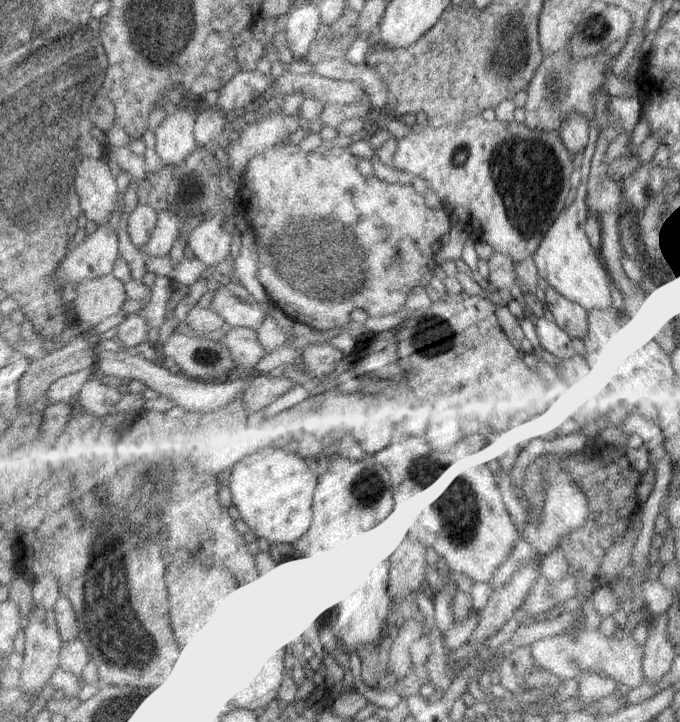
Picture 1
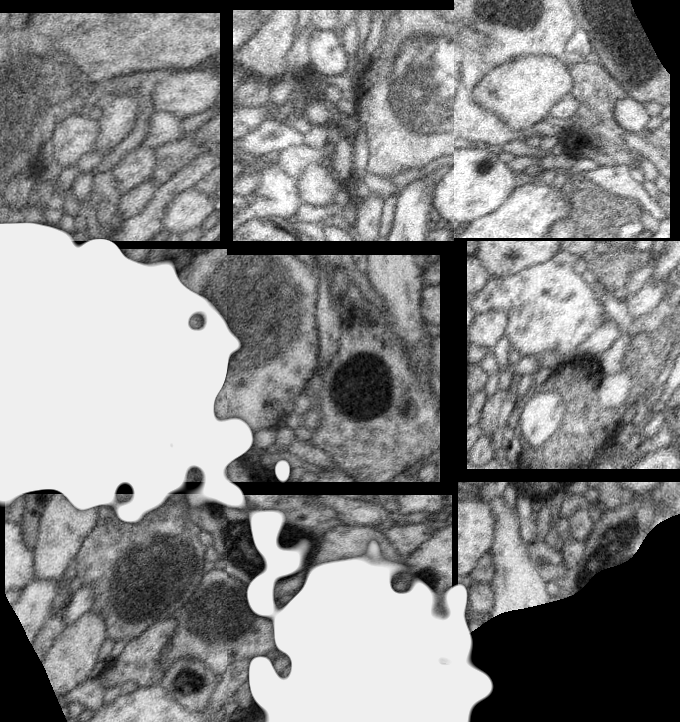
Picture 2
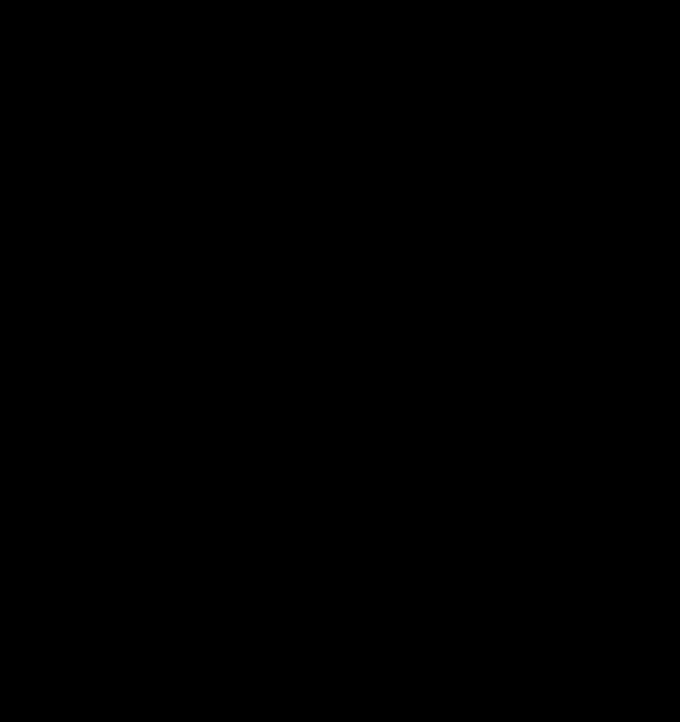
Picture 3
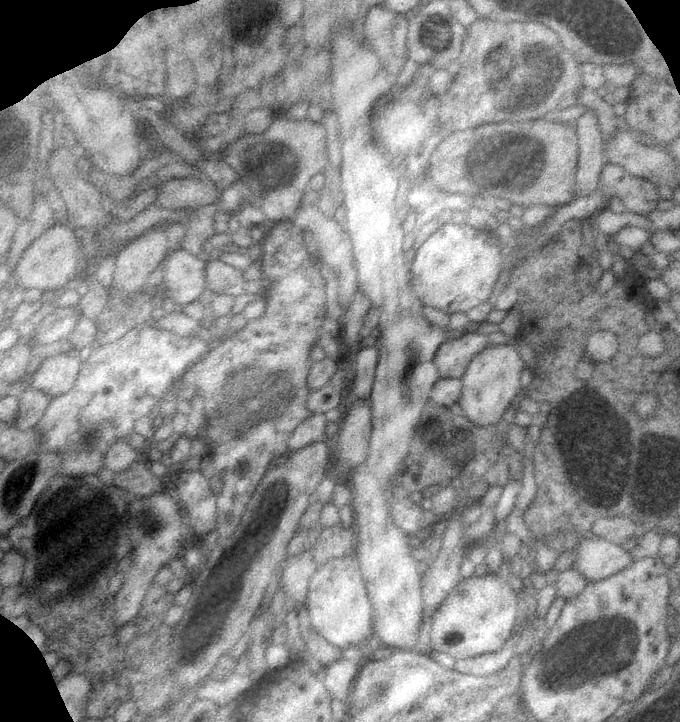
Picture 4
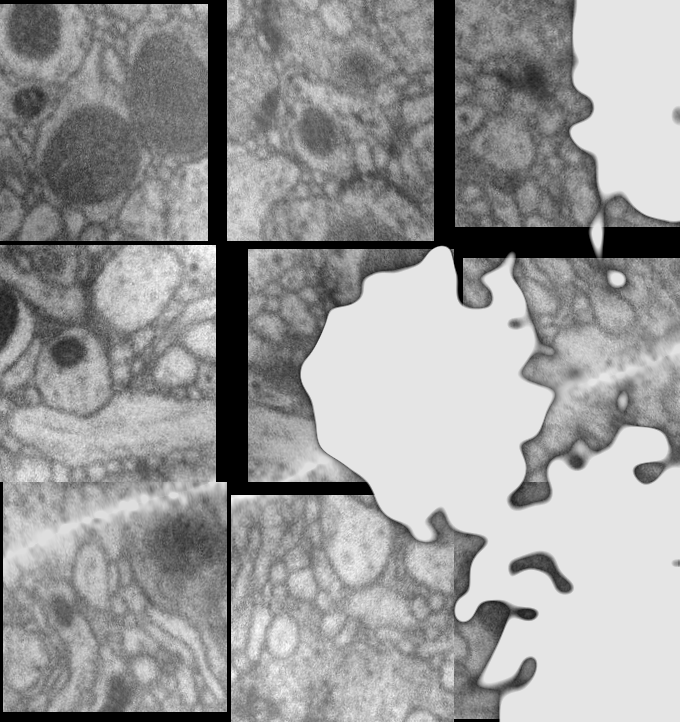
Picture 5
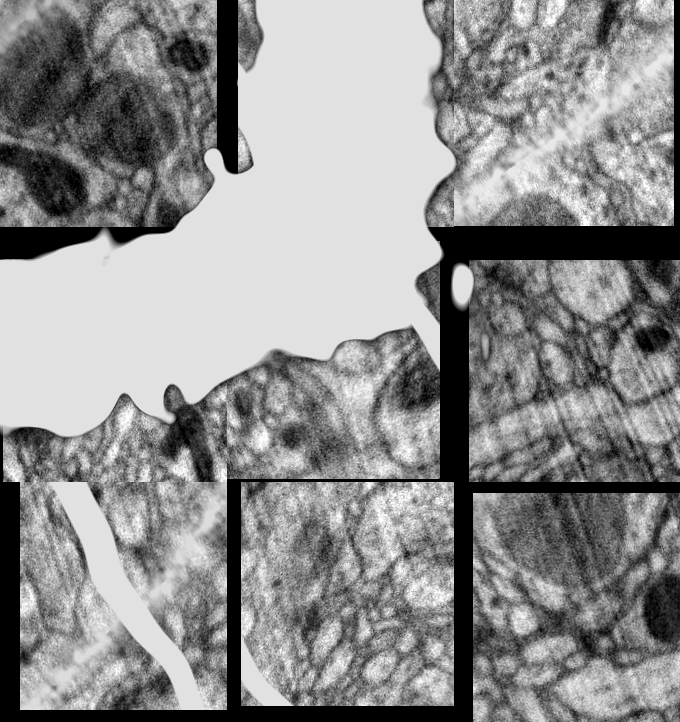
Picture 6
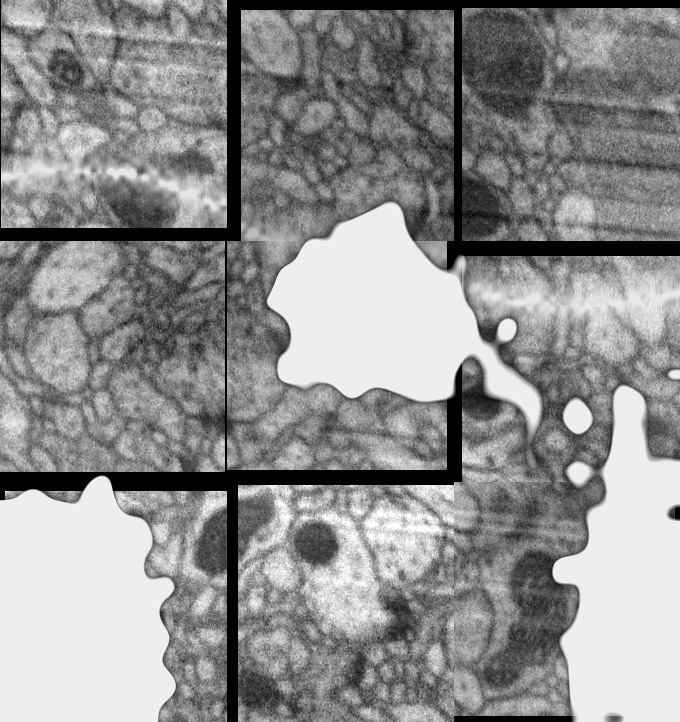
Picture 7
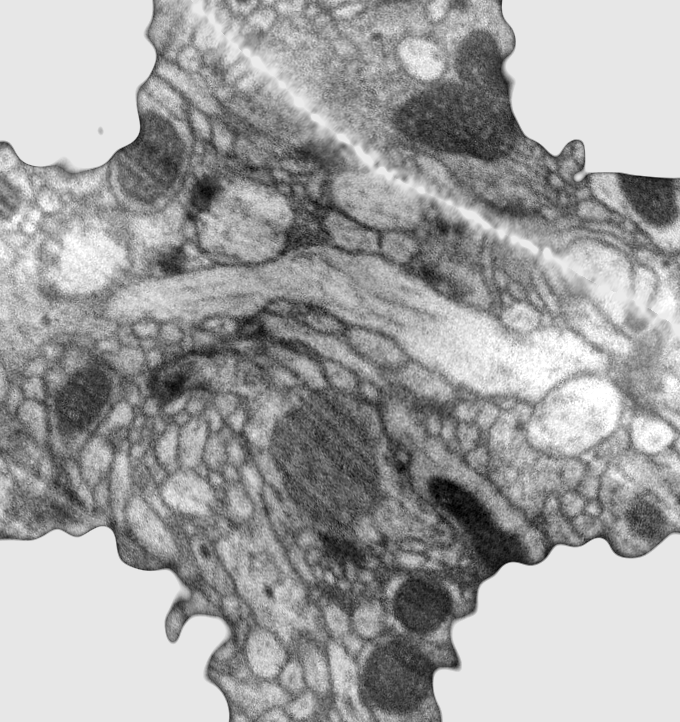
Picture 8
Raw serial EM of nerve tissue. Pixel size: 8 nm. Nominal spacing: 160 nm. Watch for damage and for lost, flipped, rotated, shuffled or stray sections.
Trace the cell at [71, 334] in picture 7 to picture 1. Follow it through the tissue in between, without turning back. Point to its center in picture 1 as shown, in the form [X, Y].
[638, 368]

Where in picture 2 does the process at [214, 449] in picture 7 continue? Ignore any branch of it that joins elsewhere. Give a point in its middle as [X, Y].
[487, 329]

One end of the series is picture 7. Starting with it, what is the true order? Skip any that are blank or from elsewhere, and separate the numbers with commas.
7, 1, 2, 6, 5, 8, 4

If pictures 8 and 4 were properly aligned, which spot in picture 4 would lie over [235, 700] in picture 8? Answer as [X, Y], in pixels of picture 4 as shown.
[9, 351]

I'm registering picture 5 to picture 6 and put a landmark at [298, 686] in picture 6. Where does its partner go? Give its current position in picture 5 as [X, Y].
[639, 275]

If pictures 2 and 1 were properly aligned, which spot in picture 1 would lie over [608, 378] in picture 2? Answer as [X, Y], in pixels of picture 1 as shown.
[557, 586]

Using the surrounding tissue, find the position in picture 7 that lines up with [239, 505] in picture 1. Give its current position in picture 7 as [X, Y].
[436, 552]

